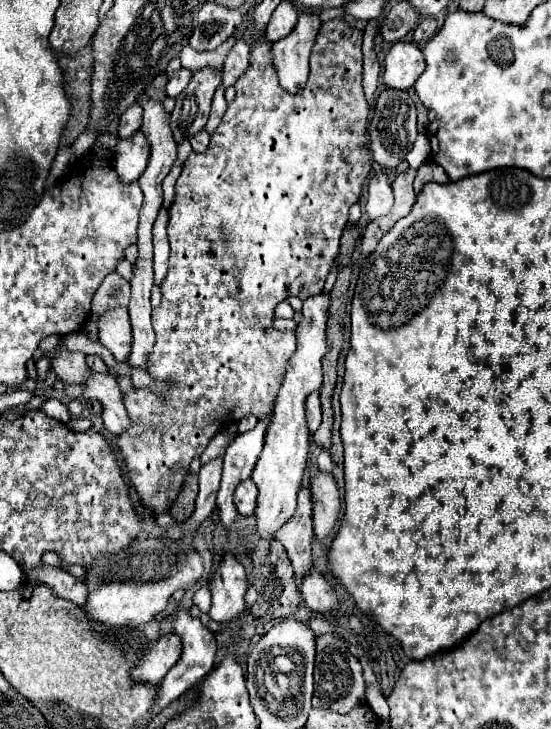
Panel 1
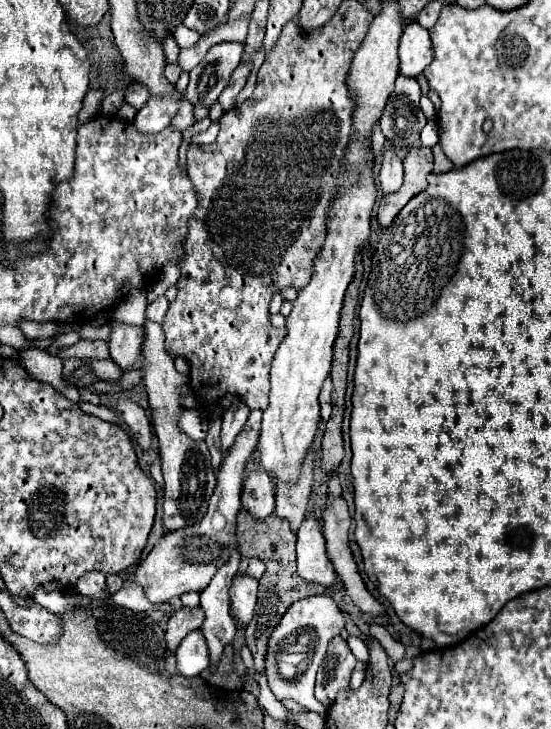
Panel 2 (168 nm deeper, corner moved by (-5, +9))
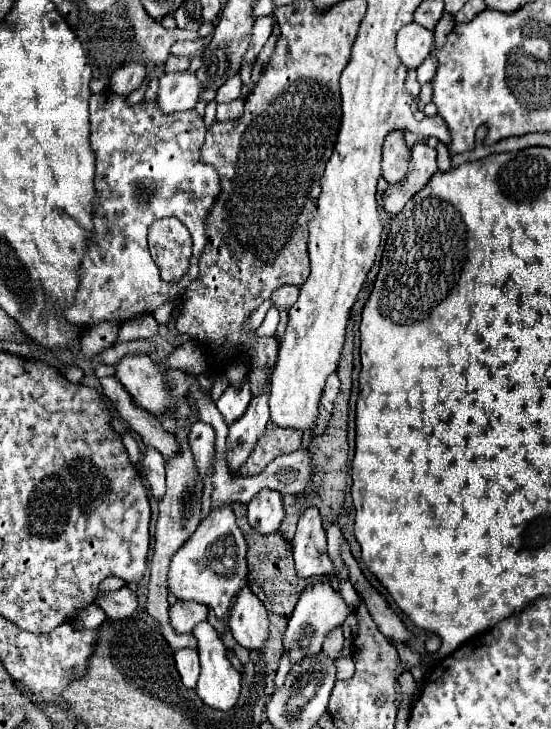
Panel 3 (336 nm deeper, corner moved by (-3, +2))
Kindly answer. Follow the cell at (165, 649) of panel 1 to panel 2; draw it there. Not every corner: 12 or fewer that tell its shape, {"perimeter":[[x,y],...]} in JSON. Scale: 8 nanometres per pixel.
{"perimeter":[[183,607],[169,617],[167,649],[173,653],[201,627],[201,607]]}

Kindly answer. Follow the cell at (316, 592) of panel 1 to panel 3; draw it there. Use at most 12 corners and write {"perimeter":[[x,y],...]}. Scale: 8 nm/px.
{"perimeter":[[317,508],[303,512],[291,540],[301,578],[333,574]]}

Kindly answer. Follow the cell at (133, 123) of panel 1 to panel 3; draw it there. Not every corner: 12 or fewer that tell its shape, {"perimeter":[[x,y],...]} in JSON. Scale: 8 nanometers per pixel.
{"perimeter":[[127,62],[111,76],[111,90],[129,96],[141,86],[147,68]]}

